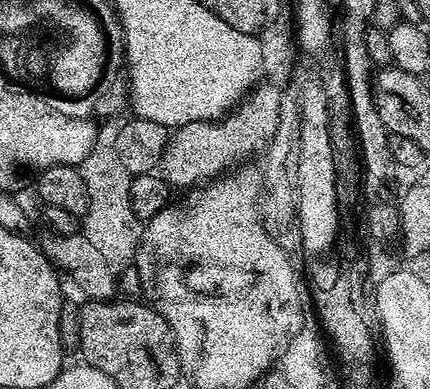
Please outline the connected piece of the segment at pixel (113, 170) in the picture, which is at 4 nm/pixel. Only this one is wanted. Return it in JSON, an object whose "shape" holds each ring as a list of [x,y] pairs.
{"shape":[[[102,122],[98,126],[93,149],[85,161],[79,164],[79,172],[85,181],[86,191],[90,193],[90,204],[81,219],[81,234],[89,241],[89,245],[101,252],[101,257],[109,261],[112,267],[122,269],[135,260],[140,237],[143,235],[143,223],[133,213],[129,201],[129,185],[133,177],[118,160],[116,143],[119,132],[118,122]]]}

